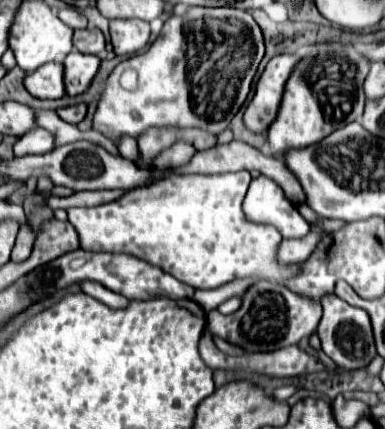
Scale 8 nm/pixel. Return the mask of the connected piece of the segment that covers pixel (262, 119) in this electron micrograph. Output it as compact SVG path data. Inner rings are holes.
M277 55L273 57L265 71L261 73L257 87L255 87L255 97L251 99L251 103L245 109L245 125L255 131L255 133L265 133L269 129L269 125L275 121L279 103L281 103L281 95L285 89L285 81L289 79L293 67L297 63L295 55Z

